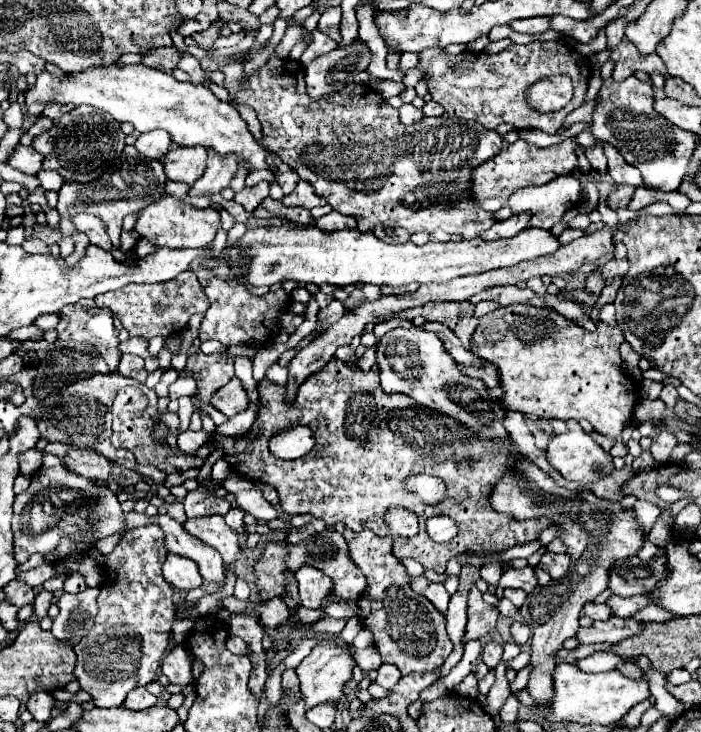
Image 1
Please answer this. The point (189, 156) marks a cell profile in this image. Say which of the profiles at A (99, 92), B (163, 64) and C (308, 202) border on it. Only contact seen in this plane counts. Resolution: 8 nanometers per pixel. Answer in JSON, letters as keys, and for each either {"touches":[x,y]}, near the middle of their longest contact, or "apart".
{"A":{"touches":[190,146]},"B":"apart","C":"apart"}

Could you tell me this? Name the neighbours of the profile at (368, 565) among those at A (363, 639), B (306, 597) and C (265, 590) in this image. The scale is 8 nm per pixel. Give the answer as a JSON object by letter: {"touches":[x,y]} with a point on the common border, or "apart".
{"A":{"touches":[372,633]},"B":"apart","C":{"touches":[359,568]}}

